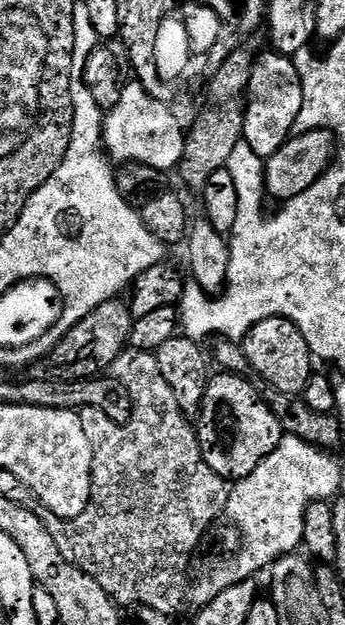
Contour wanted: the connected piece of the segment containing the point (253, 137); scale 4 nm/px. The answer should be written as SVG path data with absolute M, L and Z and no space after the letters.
M273 49L259 52L255 56L252 77L249 80L243 142L251 147L258 157L271 157L290 139L296 116L302 106L303 83L293 58Z

